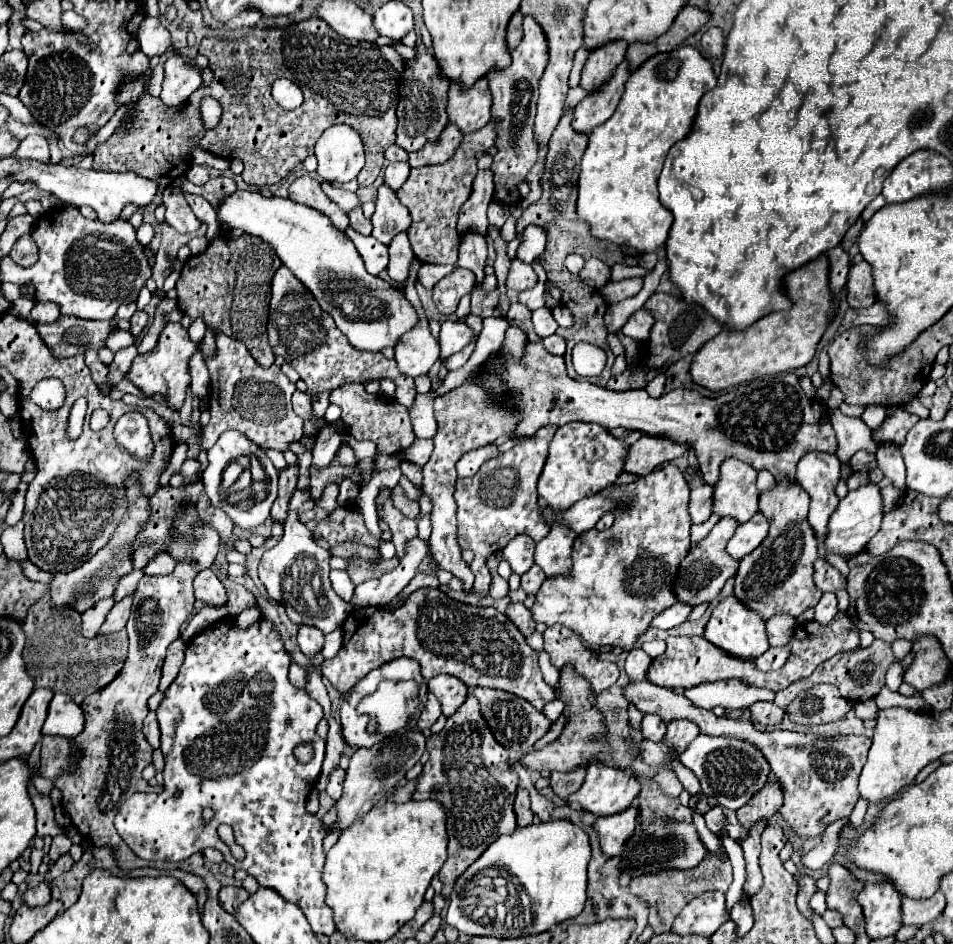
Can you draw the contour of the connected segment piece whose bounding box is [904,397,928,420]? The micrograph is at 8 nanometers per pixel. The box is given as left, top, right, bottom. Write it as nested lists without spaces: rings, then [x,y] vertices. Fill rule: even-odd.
[[[917,397],[910,400],[908,404],[904,404],[904,409],[912,414],[916,414],[922,420],[928,418],[928,410],[920,403]]]

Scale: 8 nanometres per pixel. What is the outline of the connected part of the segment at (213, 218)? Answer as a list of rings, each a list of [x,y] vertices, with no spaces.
[[[185,196],[195,216],[208,227],[206,236],[209,243],[218,235],[219,224],[217,221],[216,211],[210,203],[200,196]]]

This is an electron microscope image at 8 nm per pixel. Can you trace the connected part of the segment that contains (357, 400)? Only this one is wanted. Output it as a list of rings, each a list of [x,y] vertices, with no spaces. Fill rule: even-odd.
[[[342,384],[342,388],[331,392],[329,401],[342,408],[342,420],[348,426],[348,434],[356,440],[376,442],[378,454],[402,454],[416,440],[406,408],[380,394],[368,394],[362,384]]]

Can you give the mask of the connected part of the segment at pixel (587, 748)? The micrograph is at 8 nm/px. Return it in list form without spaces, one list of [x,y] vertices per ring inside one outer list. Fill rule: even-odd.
[[[564,668],[560,672],[560,688],[562,688],[562,700],[566,700],[566,704],[568,704],[564,714],[570,718],[564,732],[560,734],[560,738],[556,738],[546,748],[542,748],[538,752],[530,752],[530,754],[520,758],[520,762],[526,768],[536,770],[536,772],[540,772],[540,770],[570,772],[578,766],[586,766],[592,760],[596,760],[598,752],[608,752],[610,750],[604,742],[594,742],[594,740],[600,740],[600,736],[604,734],[604,722],[602,722],[602,716],[600,716],[600,712],[594,704],[596,696],[590,692],[590,684],[586,680],[582,680],[580,676],[576,676],[570,668]]]

